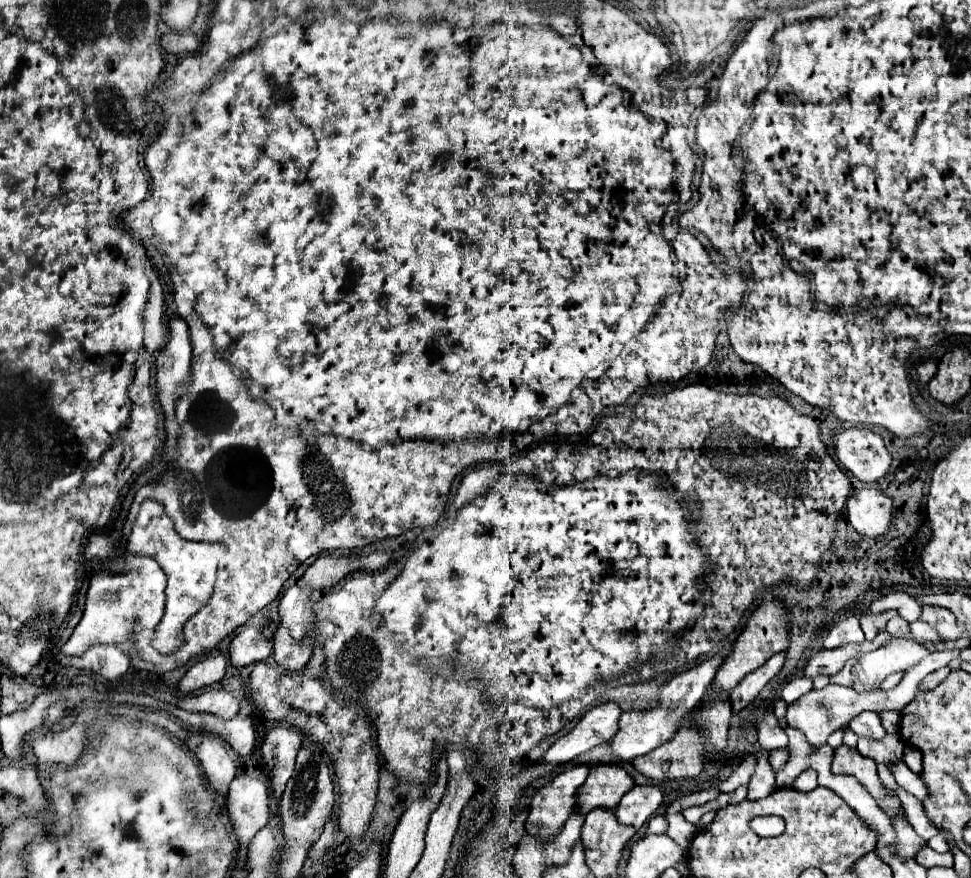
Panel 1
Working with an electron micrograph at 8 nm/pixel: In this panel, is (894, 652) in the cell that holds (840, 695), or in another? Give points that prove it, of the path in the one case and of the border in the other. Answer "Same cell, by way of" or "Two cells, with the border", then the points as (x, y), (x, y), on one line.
Two cells, with the border (829, 683), (847, 686), (848, 688), (853, 688), (856, 692), (859, 693), (868, 693), (871, 691), (877, 691), (877, 689), (879, 689)

